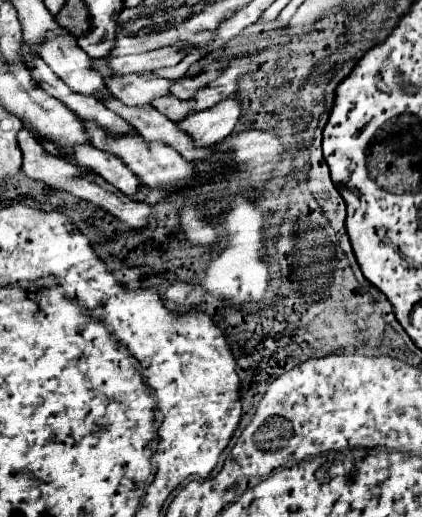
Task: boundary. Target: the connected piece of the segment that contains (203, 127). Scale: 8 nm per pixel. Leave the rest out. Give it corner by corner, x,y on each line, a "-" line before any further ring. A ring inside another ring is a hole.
229,97
219,105
213,105
211,109
189,115
183,123
179,123
179,127
185,133
191,133
197,145
203,145
203,147
215,145
217,141
223,141
233,133
239,121
239,113
241,113
239,101
235,101
235,97

